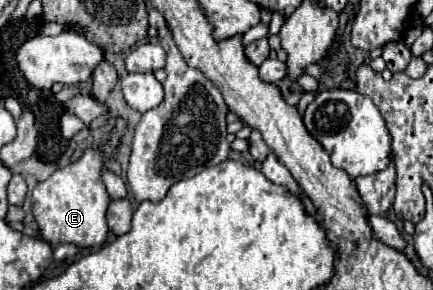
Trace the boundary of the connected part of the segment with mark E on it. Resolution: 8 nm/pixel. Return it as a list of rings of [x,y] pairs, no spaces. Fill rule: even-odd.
[[[88,148],[80,160],[58,168],[48,180],[38,182],[32,192],[32,214],[38,222],[40,238],[50,244],[76,244],[80,248],[102,246],[108,238],[106,208],[110,196],[100,178],[102,168],[114,170],[114,162],[106,160],[94,148]]]

